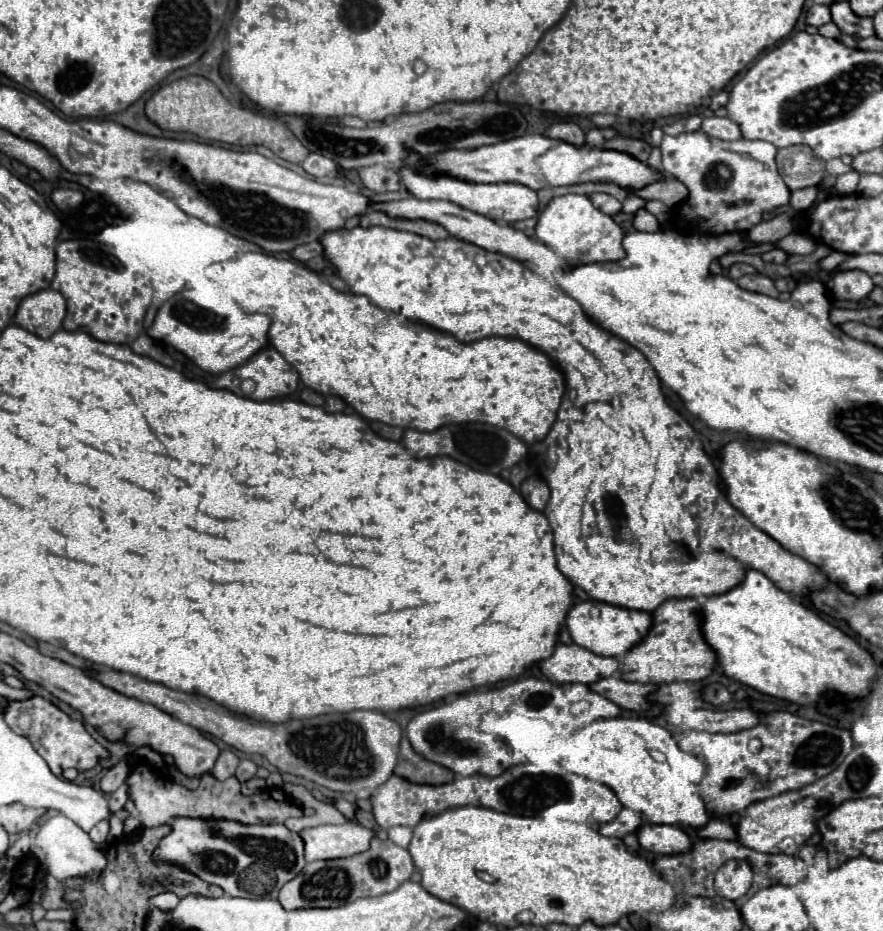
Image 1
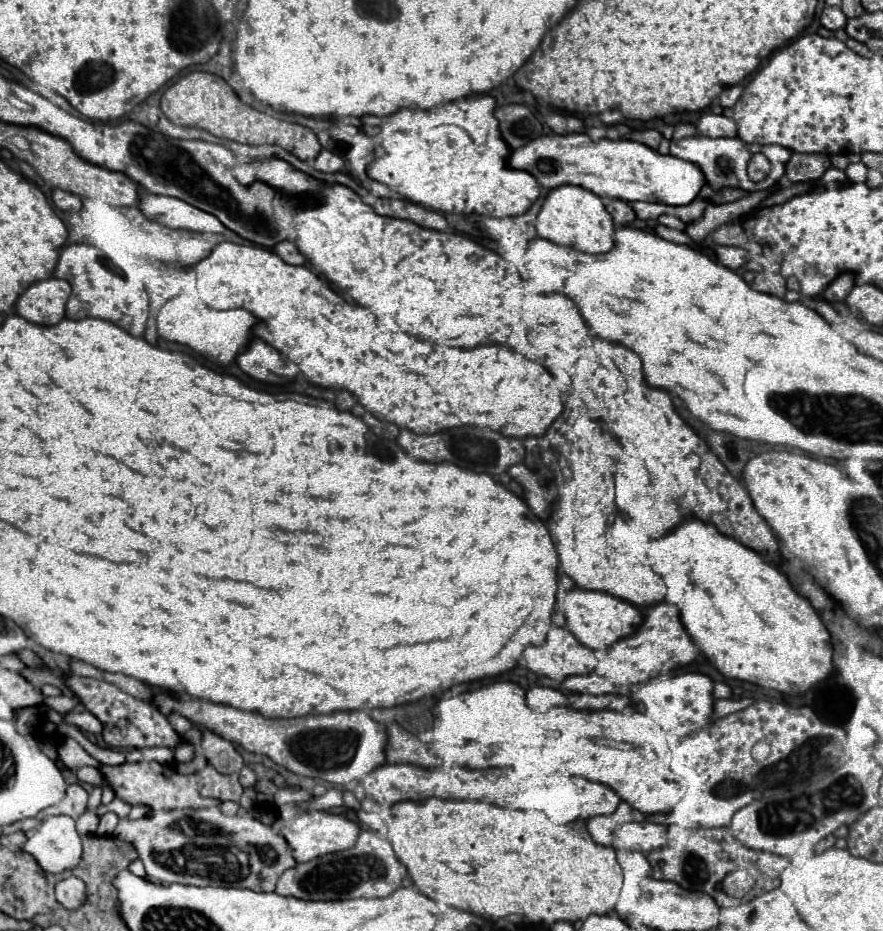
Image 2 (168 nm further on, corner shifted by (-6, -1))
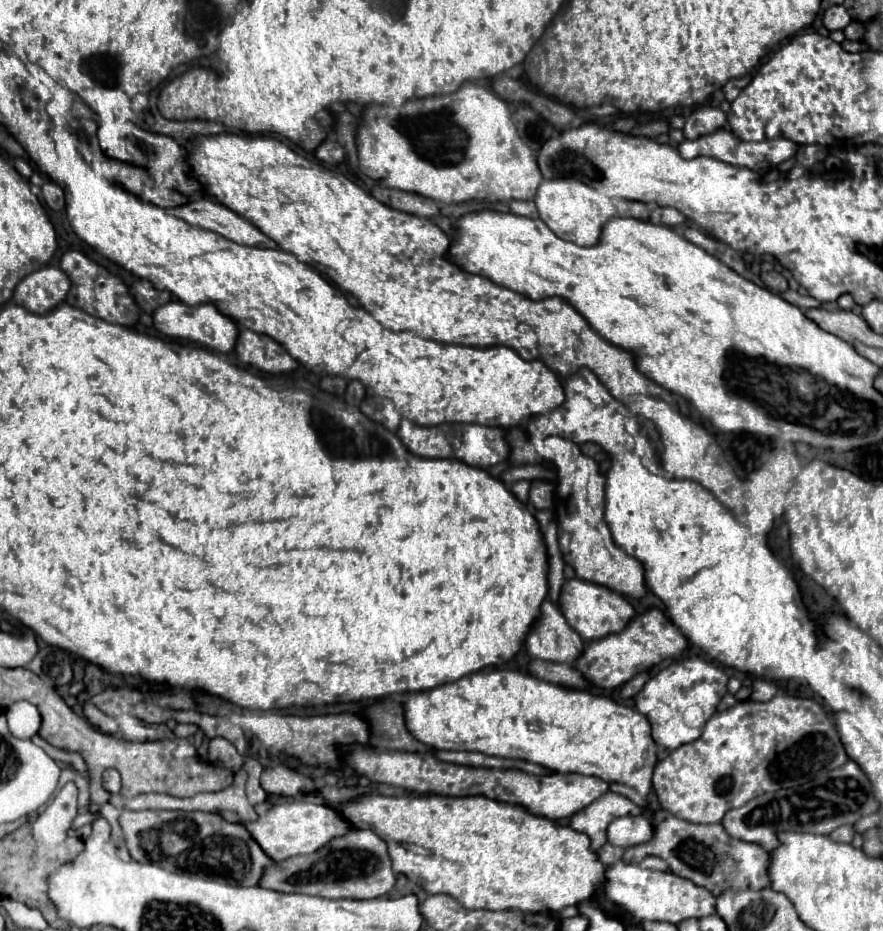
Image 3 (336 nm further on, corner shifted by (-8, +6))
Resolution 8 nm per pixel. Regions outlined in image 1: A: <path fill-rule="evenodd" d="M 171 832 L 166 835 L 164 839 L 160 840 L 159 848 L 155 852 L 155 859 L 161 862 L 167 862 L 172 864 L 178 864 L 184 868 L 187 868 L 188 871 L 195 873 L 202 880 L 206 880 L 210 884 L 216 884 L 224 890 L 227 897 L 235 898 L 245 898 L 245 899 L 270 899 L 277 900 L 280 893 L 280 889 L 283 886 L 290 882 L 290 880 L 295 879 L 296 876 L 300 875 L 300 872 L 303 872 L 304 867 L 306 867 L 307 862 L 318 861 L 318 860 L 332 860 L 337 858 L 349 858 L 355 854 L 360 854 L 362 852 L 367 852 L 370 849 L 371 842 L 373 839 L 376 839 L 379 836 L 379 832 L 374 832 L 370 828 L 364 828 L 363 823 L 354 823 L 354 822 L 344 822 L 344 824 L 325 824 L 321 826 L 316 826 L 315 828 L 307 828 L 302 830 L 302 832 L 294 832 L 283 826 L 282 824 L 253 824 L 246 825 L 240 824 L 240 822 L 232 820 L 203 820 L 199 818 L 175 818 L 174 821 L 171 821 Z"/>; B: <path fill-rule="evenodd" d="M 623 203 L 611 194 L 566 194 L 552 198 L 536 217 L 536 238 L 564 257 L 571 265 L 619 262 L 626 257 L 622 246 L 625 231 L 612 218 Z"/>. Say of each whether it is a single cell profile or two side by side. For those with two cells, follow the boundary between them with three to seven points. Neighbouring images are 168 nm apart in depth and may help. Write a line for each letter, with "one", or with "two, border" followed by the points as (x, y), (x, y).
A: two, border (299, 832), (303, 839), (304, 857), (307, 861)
B: two, border (587, 195), (587, 198), (594, 206), (611, 217)

